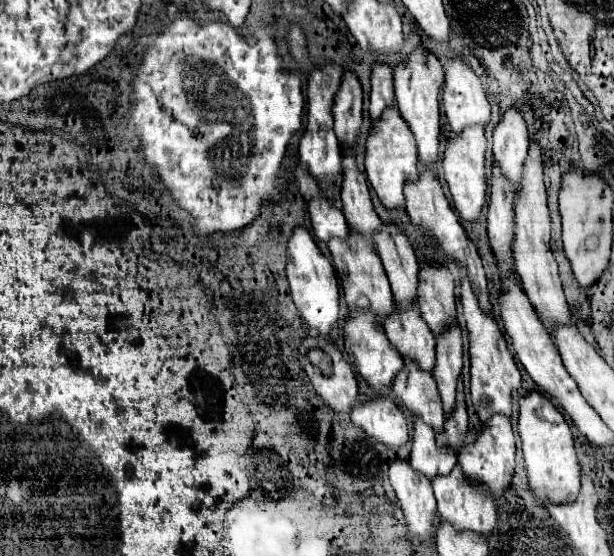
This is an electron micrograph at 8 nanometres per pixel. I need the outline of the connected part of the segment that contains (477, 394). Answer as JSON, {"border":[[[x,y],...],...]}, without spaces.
{"border":[[[461,272],[461,306],[463,316],[469,330],[469,354],[471,354],[471,400],[475,406],[475,412],[481,420],[487,420],[493,414],[511,414],[511,400],[513,390],[521,388],[521,372],[515,364],[513,354],[507,348],[505,334],[501,332],[497,320],[493,314],[483,310],[479,306],[479,300],[475,292],[471,290],[469,278],[465,272]]]}

